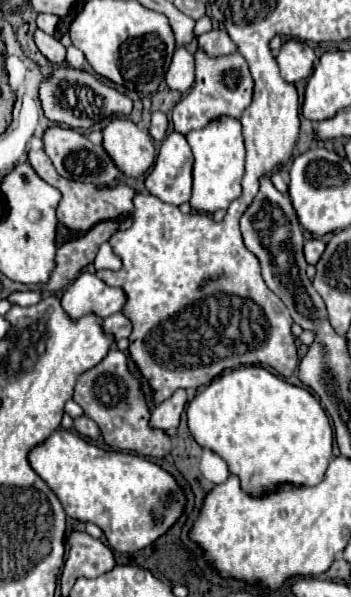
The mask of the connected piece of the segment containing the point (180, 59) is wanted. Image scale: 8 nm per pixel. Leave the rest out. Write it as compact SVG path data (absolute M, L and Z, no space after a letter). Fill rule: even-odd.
M176 48L170 68L166 72L166 84L170 90L188 92L194 84L194 56L186 48Z

